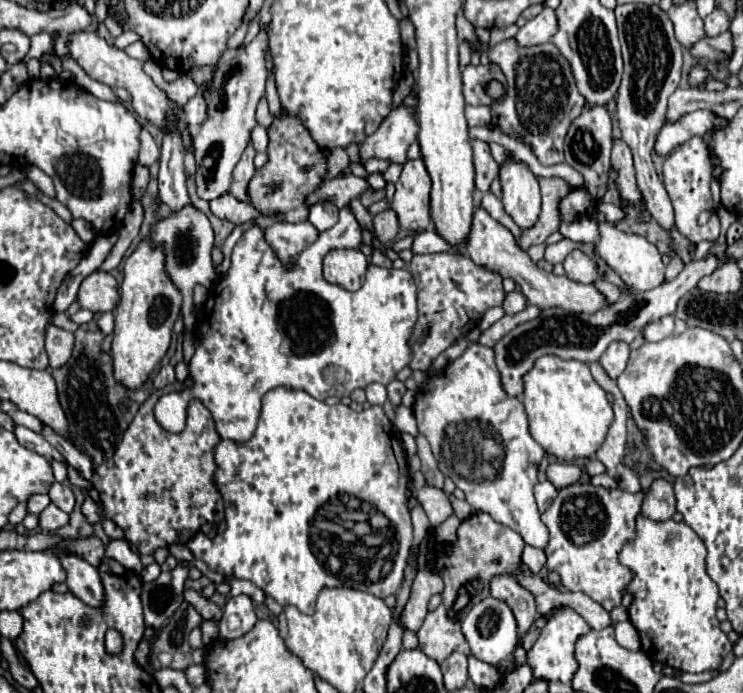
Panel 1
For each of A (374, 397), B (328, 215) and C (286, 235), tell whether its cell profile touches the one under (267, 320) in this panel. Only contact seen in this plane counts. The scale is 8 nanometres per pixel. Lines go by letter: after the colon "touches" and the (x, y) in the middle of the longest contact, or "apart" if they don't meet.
A: touches (376, 382)
B: touches (332, 225)
C: touches (277, 254)

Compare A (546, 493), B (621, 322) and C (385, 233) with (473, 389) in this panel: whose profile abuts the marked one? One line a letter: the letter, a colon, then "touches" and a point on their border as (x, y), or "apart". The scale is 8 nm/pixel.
A: touches (534, 496)
B: touches (500, 376)
C: apart

